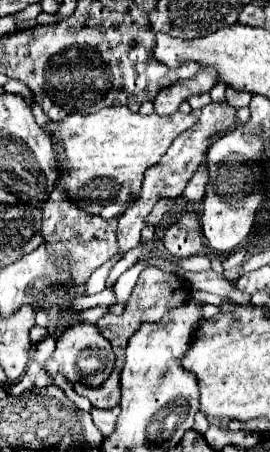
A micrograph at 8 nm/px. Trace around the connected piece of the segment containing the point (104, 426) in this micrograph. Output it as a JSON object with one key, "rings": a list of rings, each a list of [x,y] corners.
{"rings":[[[92,408],[90,414],[92,414],[92,420],[96,424],[96,428],[108,436],[112,430],[114,430],[114,424],[116,424],[116,418],[118,418],[118,412],[120,408],[112,408],[112,410],[100,410],[100,408]]]}

